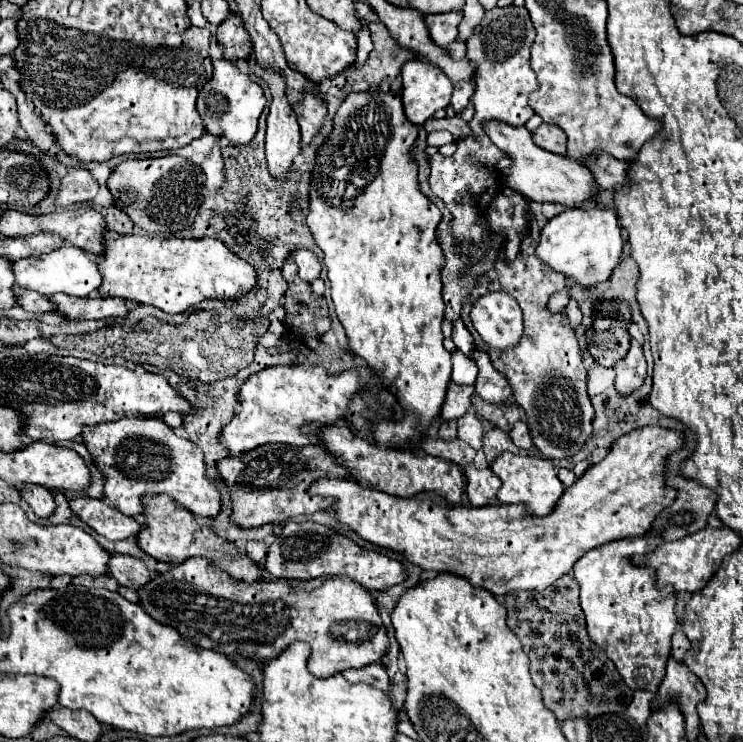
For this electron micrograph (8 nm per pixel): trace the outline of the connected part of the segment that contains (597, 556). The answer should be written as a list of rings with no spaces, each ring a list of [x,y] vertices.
[[[641,535],[641,537],[629,537],[629,539],[619,539],[609,541],[597,549],[587,551],[573,567],[575,579],[581,587],[581,609],[587,617],[587,631],[593,643],[605,649],[607,657],[615,663],[617,671],[625,679],[627,687],[643,689],[657,693],[663,677],[665,677],[665,667],[667,659],[671,655],[671,637],[679,625],[679,619],[675,615],[675,591],[671,587],[657,589],[655,587],[655,570],[647,566],[637,566],[631,563],[633,553],[649,553],[657,547],[657,541],[663,541],[659,535]]]

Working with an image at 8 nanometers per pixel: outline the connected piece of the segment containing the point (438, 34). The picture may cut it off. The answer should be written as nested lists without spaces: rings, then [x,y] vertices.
[[[449,11],[449,13],[427,15],[425,23],[429,27],[431,39],[441,47],[449,47],[457,39],[457,27],[461,19],[463,19],[463,11]]]

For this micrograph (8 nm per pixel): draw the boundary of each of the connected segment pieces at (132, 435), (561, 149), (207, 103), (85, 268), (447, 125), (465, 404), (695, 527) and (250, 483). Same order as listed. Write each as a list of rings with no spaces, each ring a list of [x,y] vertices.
[[[123,417],[113,423],[101,423],[83,435],[95,465],[105,477],[105,499],[129,517],[143,513],[143,497],[167,493],[191,513],[215,519],[221,513],[221,493],[205,475],[201,447],[179,437],[161,419]]]
[[[541,123],[533,131],[533,143],[539,145],[541,149],[545,149],[545,151],[551,151],[551,153],[557,153],[557,155],[567,153],[567,135],[557,125]]]
[[[227,59],[213,61],[213,77],[211,81],[199,91],[197,97],[197,111],[205,121],[207,133],[227,137],[233,145],[249,143],[257,131],[257,119],[265,107],[263,89],[251,81],[249,75],[241,73],[235,63]]]
[[[73,245],[61,247],[61,249],[41,255],[41,257],[19,259],[13,263],[13,271],[15,271],[17,285],[39,291],[41,295],[65,293],[65,295],[73,295],[73,297],[89,297],[101,285],[101,273],[97,269],[95,257],[91,257],[89,253],[85,253],[83,249],[73,247]]]
[[[457,115],[453,119],[449,119],[449,117],[445,117],[445,119],[429,119],[423,127],[427,129],[427,133],[437,131],[437,129],[445,129],[445,131],[451,132],[454,141],[467,138],[470,134],[468,123]]]
[[[449,383],[447,387],[447,395],[445,401],[441,405],[441,417],[443,419],[459,419],[461,415],[465,415],[471,407],[471,393],[475,389],[469,385],[457,385],[457,383]]]
[[[677,477],[675,483],[671,483],[671,487],[677,489],[677,499],[673,501],[673,505],[669,505],[665,511],[661,511],[661,515],[653,523],[653,529],[665,529],[665,531],[661,531],[661,537],[665,541],[677,541],[685,535],[691,535],[691,533],[707,527],[707,519],[713,513],[715,503],[717,503],[717,493],[701,483],[695,483],[693,479]]]
[[[265,445],[247,451],[241,457],[225,457],[217,463],[221,479],[231,491],[233,499],[233,523],[239,527],[261,527],[267,523],[281,521],[285,523],[289,517],[301,513],[315,513],[323,505],[319,505],[319,497],[311,497],[307,491],[311,483],[321,477],[343,477],[349,479],[349,471],[335,463],[325,447],[309,445],[309,447],[285,447],[285,445]]]

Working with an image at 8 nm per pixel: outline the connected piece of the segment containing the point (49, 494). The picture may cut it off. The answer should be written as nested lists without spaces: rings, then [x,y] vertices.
[[[23,487],[21,489],[21,497],[25,501],[29,501],[31,509],[41,519],[49,519],[53,515],[53,511],[55,511],[53,491],[45,489],[45,487]]]

